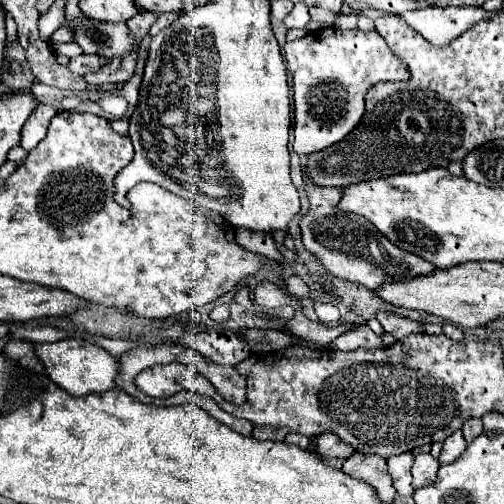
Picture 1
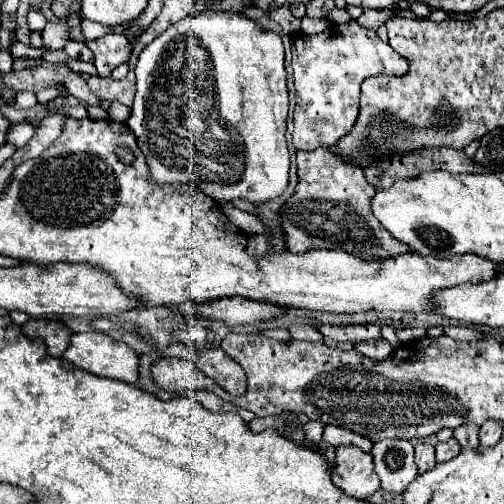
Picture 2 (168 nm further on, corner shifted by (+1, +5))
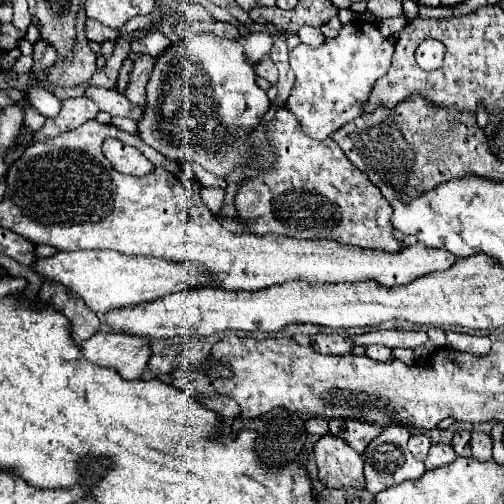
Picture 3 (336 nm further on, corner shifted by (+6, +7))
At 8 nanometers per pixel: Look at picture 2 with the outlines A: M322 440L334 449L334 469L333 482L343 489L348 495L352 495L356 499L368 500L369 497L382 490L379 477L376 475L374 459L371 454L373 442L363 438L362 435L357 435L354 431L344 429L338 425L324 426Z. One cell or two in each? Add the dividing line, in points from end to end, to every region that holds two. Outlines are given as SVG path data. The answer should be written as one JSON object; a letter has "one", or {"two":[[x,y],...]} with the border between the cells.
{"A":{"two":[[335,448],[341,444],[353,444],[369,452]]}}

